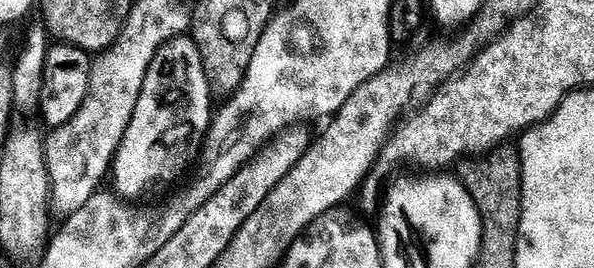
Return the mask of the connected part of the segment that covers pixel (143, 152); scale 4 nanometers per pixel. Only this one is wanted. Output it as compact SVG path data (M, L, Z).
M183 33L183 35L177 36L176 39L174 39L174 37L168 38L166 42L163 42L158 48L156 48L154 54L150 56L149 61L151 61L151 64L149 64L148 67L145 67L145 74L141 79L142 87L140 89L140 97L136 103L136 108L133 109L132 119L128 123L127 132L124 134L123 140L121 140L117 150L114 152L113 172L115 171L115 186L113 187L114 190L127 201L132 201L131 199L137 198L138 195L145 194L154 183L163 183L166 179L173 178L174 175L177 174L187 163L187 154L191 151L190 139L197 139L197 141L202 140L207 134L213 118L213 109L211 111L211 97L209 95L209 93L212 95L213 89L209 84L207 72L203 70L203 58L199 56L197 45L195 44L194 39L191 38L190 34Z

